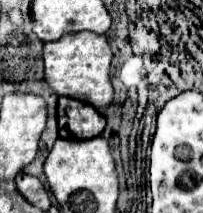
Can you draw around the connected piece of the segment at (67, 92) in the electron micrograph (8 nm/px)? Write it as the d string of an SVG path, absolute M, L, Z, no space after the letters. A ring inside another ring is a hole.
M92 32L66 34L56 42L44 44L44 64L46 64L46 82L58 96L80 98L80 102L88 102L96 106L96 110L106 108L114 100L114 88L110 84L110 62L112 50L106 36L98 36Z

